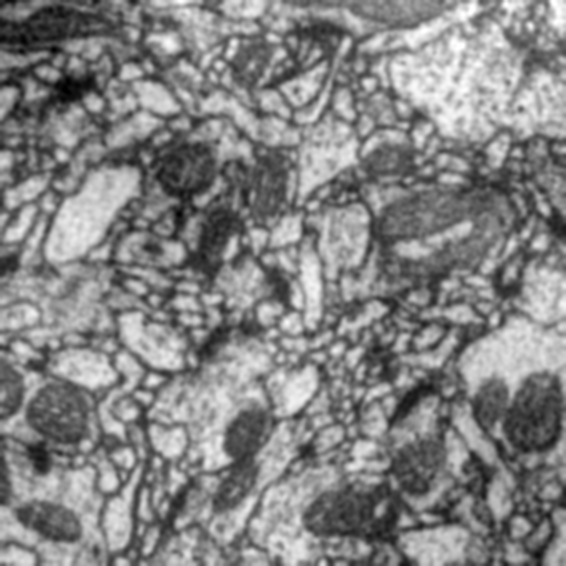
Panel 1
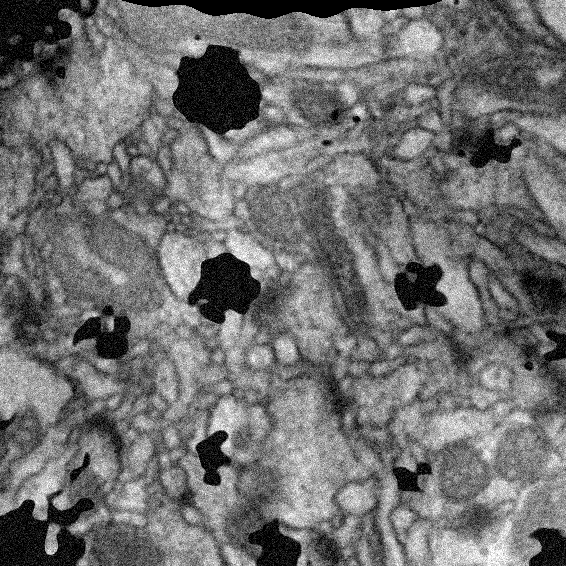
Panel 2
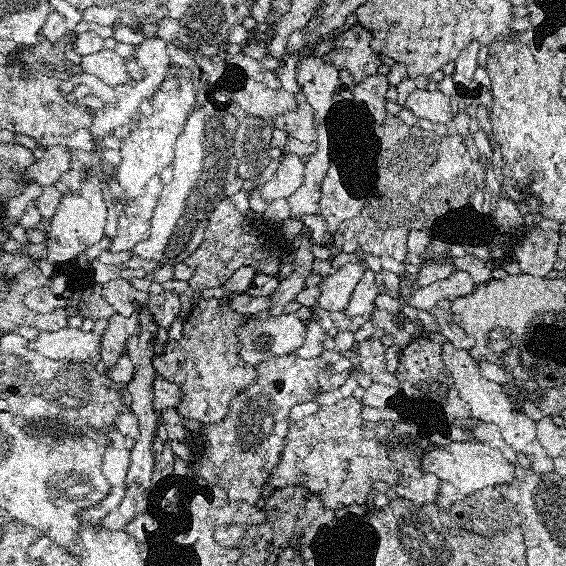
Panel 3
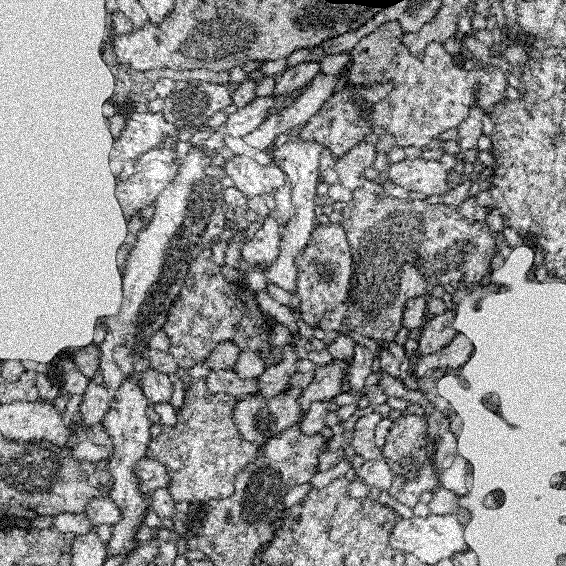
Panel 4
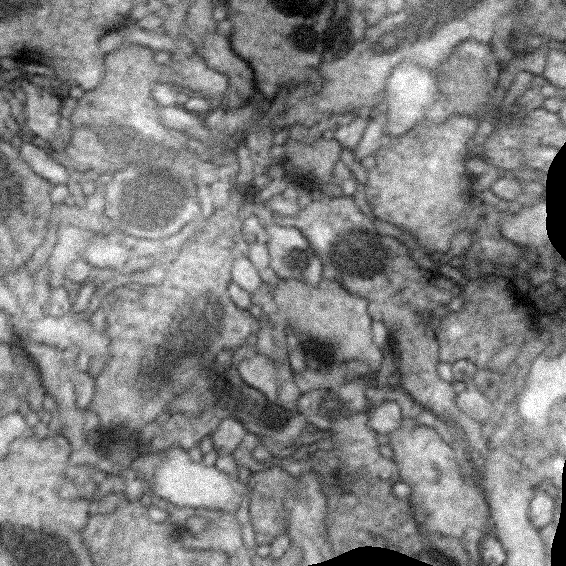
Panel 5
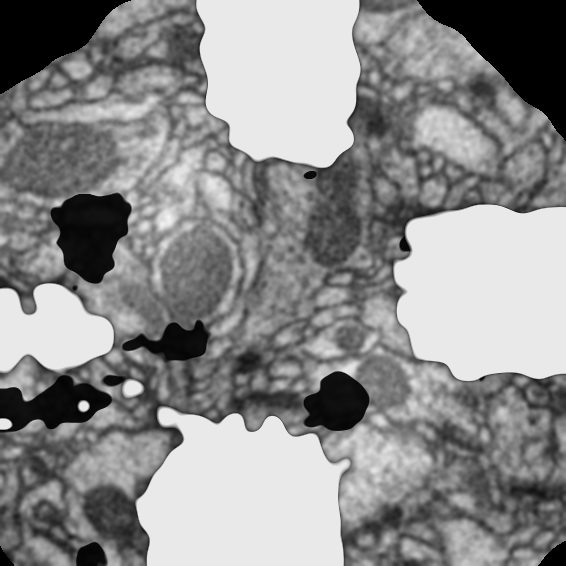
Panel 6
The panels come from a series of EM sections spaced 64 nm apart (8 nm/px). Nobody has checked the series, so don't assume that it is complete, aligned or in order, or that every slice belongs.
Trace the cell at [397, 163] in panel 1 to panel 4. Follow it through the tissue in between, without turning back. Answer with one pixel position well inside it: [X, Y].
[349, 169]

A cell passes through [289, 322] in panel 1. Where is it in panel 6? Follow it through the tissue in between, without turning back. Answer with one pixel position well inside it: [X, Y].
[333, 296]

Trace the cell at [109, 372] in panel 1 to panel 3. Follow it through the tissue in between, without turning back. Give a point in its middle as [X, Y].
[72, 343]

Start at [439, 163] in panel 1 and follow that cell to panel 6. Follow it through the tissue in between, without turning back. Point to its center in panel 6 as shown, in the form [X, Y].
[47, 262]

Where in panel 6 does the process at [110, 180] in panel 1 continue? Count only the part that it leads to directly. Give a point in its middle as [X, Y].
[438, 128]

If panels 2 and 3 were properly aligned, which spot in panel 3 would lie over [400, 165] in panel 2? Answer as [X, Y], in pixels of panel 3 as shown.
[124, 94]

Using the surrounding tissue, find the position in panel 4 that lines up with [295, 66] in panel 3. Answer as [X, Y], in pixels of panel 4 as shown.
[278, 140]

